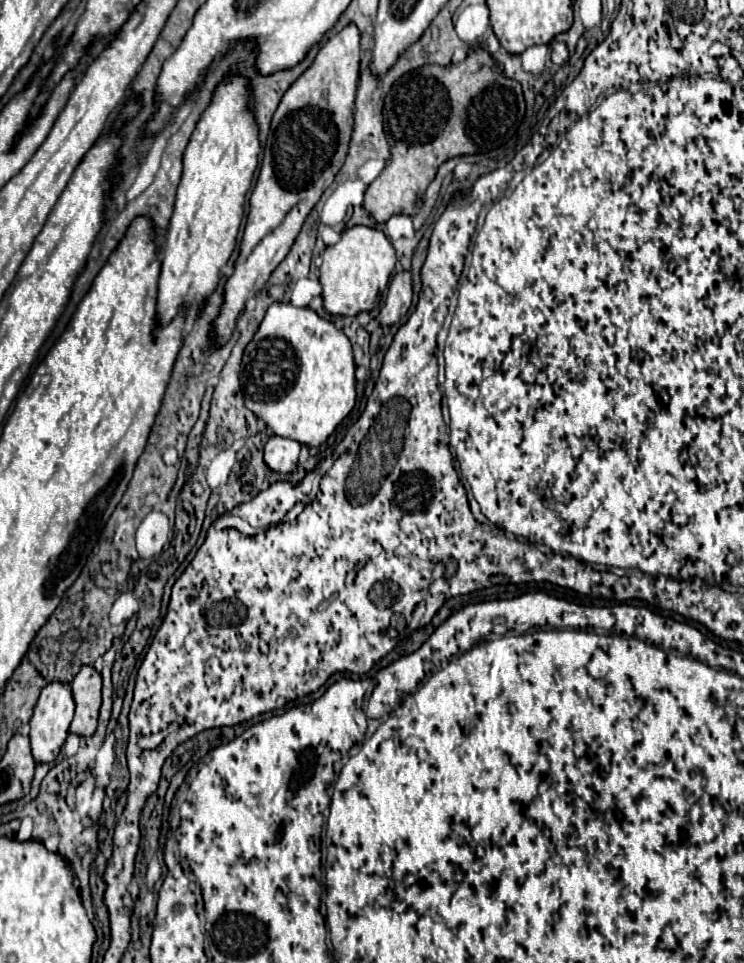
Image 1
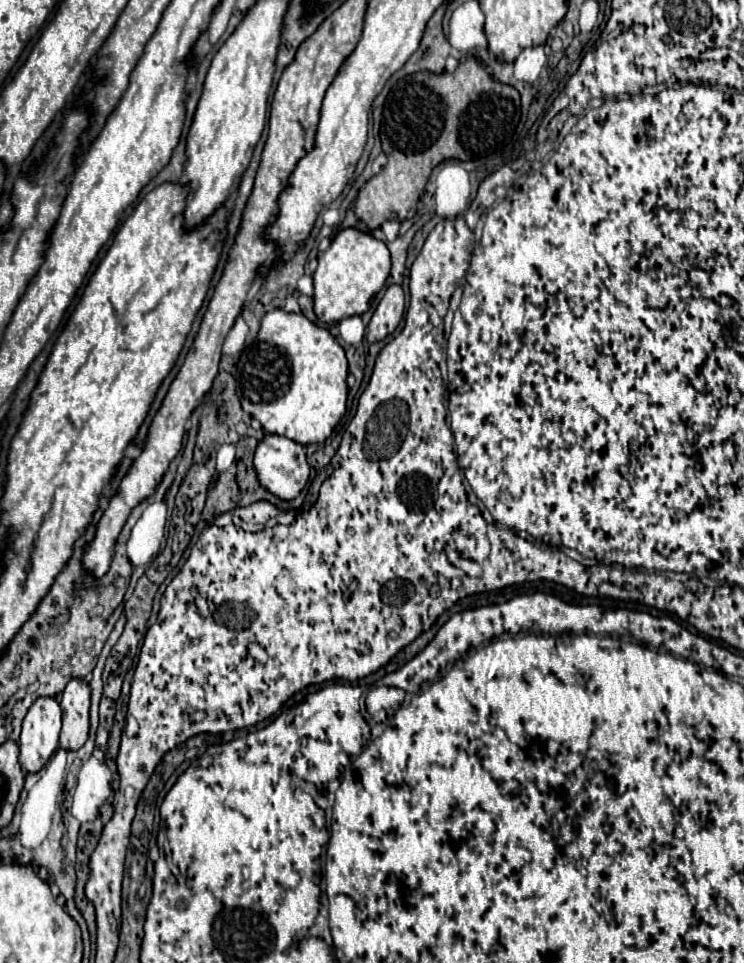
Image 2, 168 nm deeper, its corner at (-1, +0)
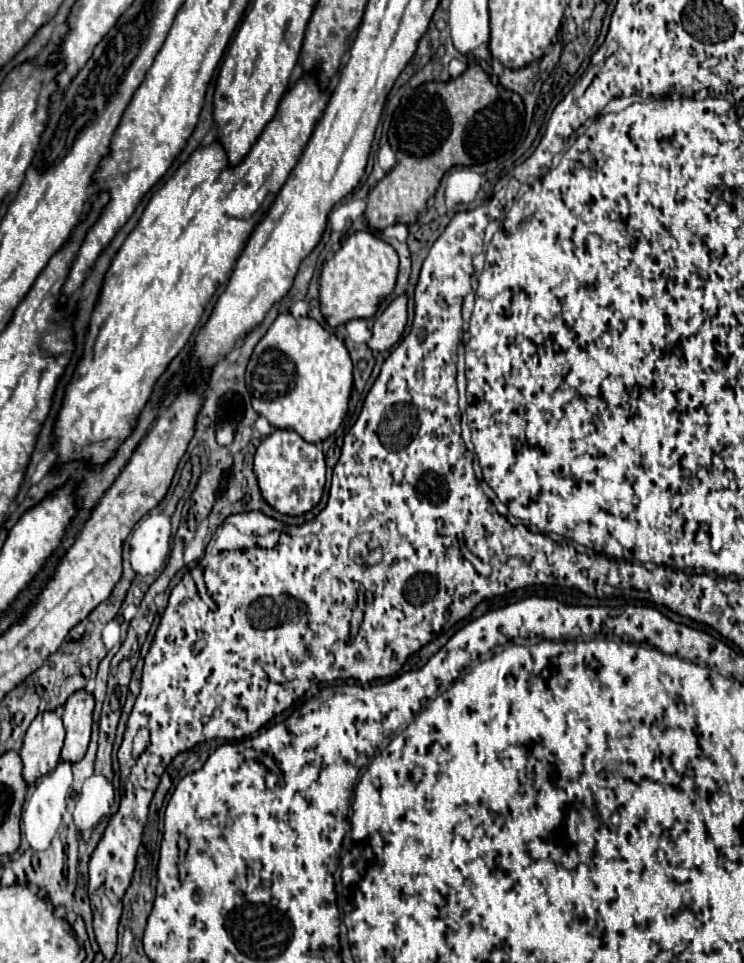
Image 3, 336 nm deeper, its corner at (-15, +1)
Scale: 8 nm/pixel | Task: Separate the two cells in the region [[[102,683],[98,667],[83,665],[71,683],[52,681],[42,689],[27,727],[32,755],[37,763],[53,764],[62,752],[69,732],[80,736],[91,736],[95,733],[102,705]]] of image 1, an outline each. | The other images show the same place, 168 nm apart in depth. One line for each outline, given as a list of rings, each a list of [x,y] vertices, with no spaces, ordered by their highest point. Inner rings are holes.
[[[83,665],[76,678],[69,683],[76,702],[71,733],[80,736],[95,733],[102,705],[102,683],[100,669],[92,665]]]
[[[62,681],[48,683],[40,692],[39,699],[33,709],[32,719],[27,727],[30,736],[32,755],[37,763],[53,764],[63,750],[64,742],[68,738],[70,726],[74,719],[76,702],[72,696],[70,684]]]

